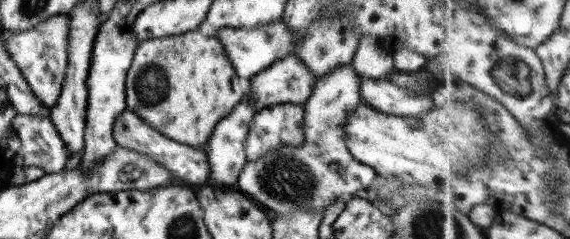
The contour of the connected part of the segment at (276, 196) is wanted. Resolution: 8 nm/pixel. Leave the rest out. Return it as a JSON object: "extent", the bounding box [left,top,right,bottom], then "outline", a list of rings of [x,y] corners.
{"extent":[237,65,377,216],"outline":[[[351,65],[341,66],[333,70],[331,74],[321,76],[317,79],[316,86],[313,86],[311,96],[307,98],[303,104],[303,134],[305,140],[301,146],[289,146],[283,144],[280,148],[269,150],[263,158],[246,162],[241,174],[238,176],[237,185],[241,193],[251,196],[255,202],[259,202],[261,208],[266,210],[271,216],[288,215],[297,210],[306,210],[314,212],[319,210],[323,212],[329,203],[333,203],[335,199],[348,196],[354,196],[354,193],[363,189],[370,188],[371,182],[376,178],[377,172],[367,164],[363,164],[353,158],[349,148],[345,142],[345,121],[347,115],[355,111],[355,107],[361,102],[361,76]]]}

